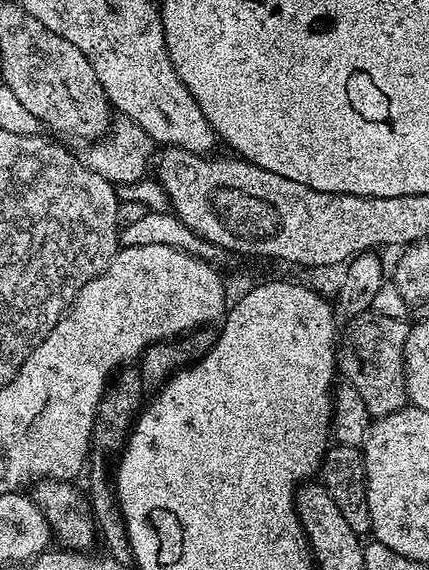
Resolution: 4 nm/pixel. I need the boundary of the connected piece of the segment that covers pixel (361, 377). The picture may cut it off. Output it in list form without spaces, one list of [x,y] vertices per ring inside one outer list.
[[[367,311],[353,316],[339,334],[336,368],[339,376],[362,395],[369,418],[385,417],[409,404],[404,378],[404,344],[410,328],[406,322]]]

